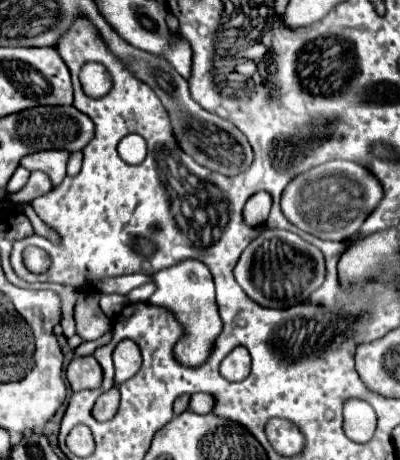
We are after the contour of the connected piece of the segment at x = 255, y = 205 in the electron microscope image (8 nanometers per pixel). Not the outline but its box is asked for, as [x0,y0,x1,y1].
[243,192,272,227]

